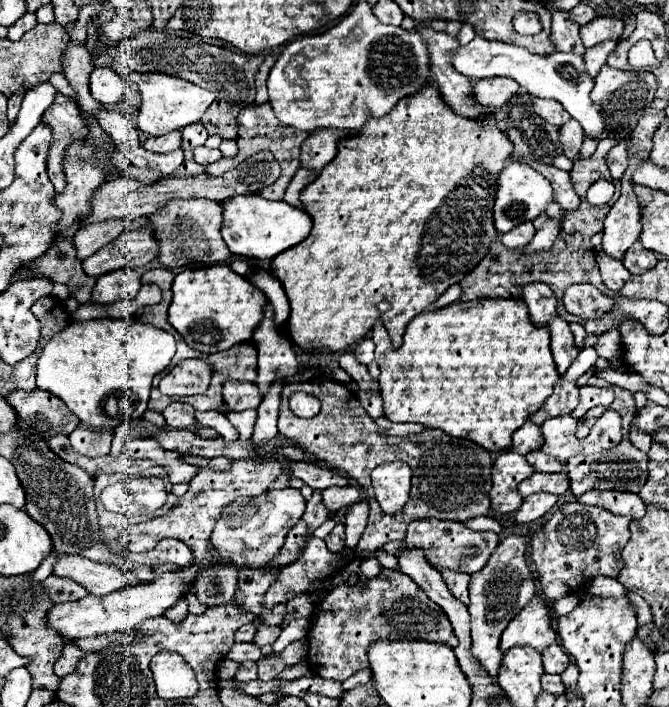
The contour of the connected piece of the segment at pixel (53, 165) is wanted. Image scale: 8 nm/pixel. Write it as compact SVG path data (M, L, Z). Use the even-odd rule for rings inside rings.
M57 92L55 102L43 114L43 122L49 124L53 130L53 142L51 142L51 150L47 158L47 172L55 186L55 192L61 194L65 188L63 162L67 158L67 150L73 142L83 140L89 128L79 108L75 108L75 100L63 96L61 92Z

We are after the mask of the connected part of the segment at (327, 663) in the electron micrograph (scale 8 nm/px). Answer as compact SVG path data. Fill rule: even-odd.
M381 568L379 576L335 586L313 610L309 628L307 662L321 678L345 682L355 672L369 668L367 648L377 640L425 640L455 648L457 638L443 610L407 576Z

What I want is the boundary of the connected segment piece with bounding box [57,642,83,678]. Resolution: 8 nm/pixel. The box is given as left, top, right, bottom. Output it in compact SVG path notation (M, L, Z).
M65 642L63 652L59 656L59 672L57 672L57 676L63 678L69 672L73 672L75 670L75 664L79 662L79 656L83 656L83 650L77 648L73 642Z

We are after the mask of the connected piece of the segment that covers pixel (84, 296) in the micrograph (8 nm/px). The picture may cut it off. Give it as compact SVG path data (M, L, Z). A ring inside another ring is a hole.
M61 238L55 240L51 248L27 268L39 276L51 278L53 282L65 284L79 304L87 304L91 300L95 278L83 272L81 260L77 258L75 246L71 242Z

